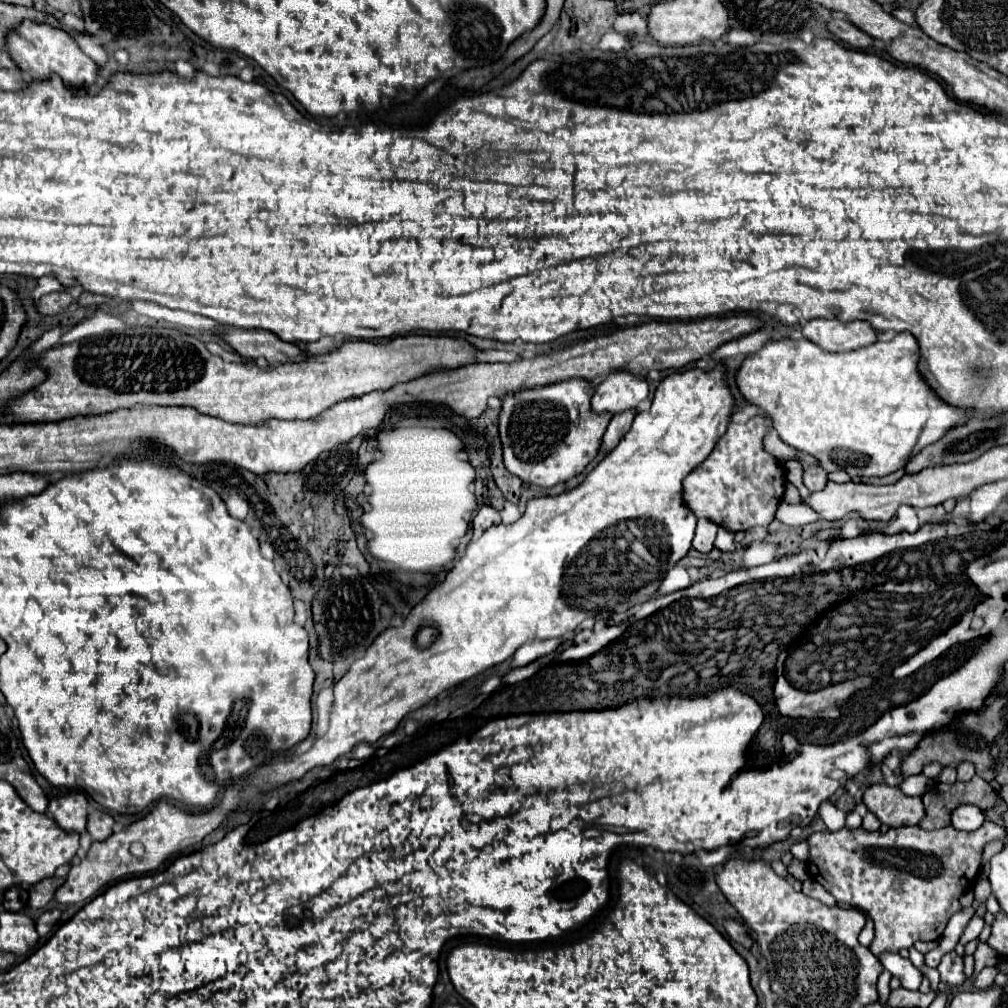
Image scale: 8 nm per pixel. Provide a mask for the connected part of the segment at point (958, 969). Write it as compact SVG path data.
M955 950L947 952L941 958L941 964L937 966L939 974L941 974L941 982L949 984L949 986L959 986L965 980L963 974L963 956L959 956Z

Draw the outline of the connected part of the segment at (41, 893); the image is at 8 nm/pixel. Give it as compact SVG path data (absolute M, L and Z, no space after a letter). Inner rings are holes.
M51 876L51 878L45 878L41 880L39 884L35 884L31 890L29 890L29 906L33 908L43 908L55 894L55 890L63 884L63 878L57 878L57 876Z

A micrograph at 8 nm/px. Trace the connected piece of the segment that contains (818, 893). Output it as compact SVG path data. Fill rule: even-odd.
M807 879L802 884L802 890L805 895L819 900L823 904L833 907L837 906L837 902L829 892L827 892L818 882L813 879Z

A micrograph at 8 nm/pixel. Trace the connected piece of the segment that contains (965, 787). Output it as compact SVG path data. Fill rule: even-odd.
M973 776L969 782L955 784L935 784L923 794L925 818L919 822L923 830L937 830L949 826L949 818L953 808L959 804L975 804L981 810L989 810L995 806L997 794L993 788L979 776Z

